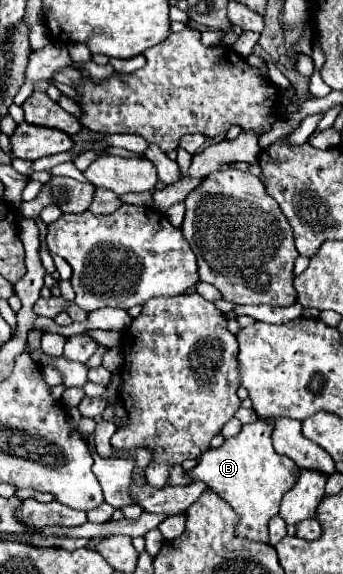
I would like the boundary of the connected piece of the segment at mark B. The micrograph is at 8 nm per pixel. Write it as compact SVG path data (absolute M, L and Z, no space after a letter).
M262 419L244 425L236 437L226 439L224 445L220 445L218 449L208 449L206 453L202 453L198 465L186 471L190 483L194 481L206 483L210 491L226 499L226 503L236 511L238 523L234 529L238 537L262 543L268 543L270 517L278 515L282 497L296 485L300 475L300 469L292 459L278 455L274 451L270 433L272 427Z

